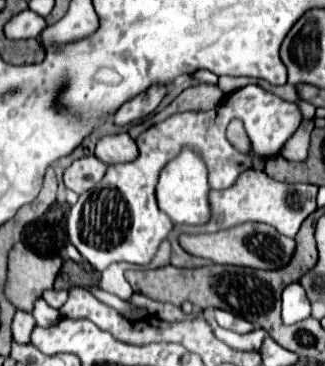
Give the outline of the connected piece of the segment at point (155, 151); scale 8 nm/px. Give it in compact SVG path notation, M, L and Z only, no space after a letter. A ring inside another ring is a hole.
M247 85L227 95L211 111L179 113L149 127L137 137L139 157L133 163L109 167L101 183L89 193L83 193L71 207L67 215L69 241L99 273L109 265L121 261L133 265L149 265L159 245L169 237L173 229L169 217L165 217L165 213L161 213L157 207L155 185L163 165L171 161L181 151L181 147L193 147L193 151L205 157L205 163L209 165L211 189L229 189L235 185L237 177L243 171L253 167L251 155L259 159L279 155L289 137L299 129L301 121L303 115L295 103L287 103L257 85ZM233 119L243 121L247 137L251 141L251 153L241 153L229 143L225 131Z

